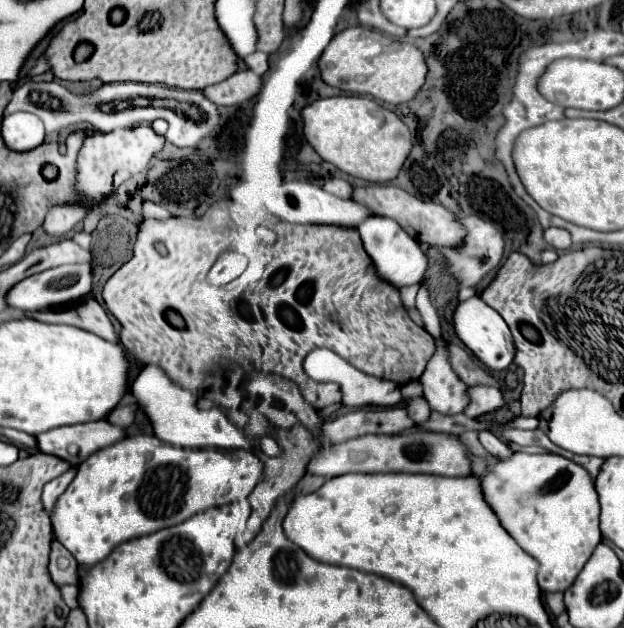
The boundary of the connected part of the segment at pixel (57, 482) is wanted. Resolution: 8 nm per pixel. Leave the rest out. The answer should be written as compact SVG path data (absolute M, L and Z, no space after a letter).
M72 467L70 471L62 473L62 475L60 475L60 479L52 479L52 481L44 487L42 503L44 503L44 509L46 509L46 513L48 513L48 515L52 513L54 505L56 505L56 499L66 491L66 487L70 485L70 481L74 479L74 473L76 473L76 469Z

